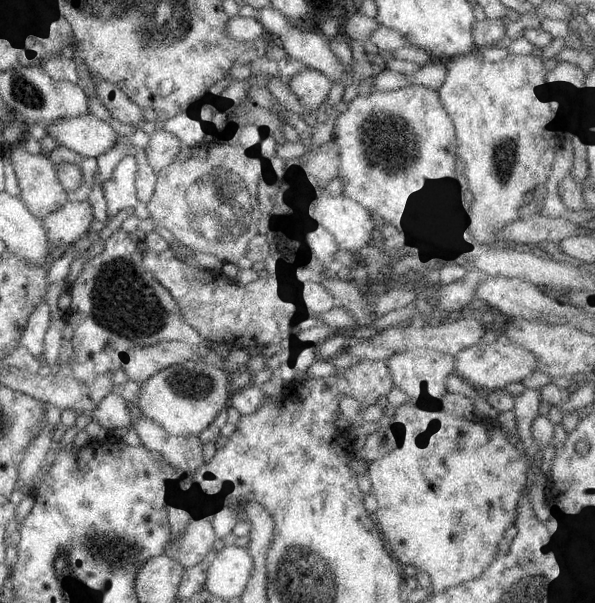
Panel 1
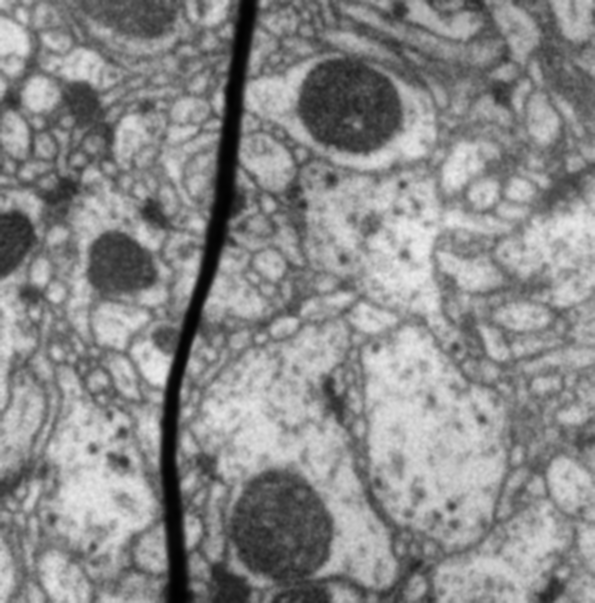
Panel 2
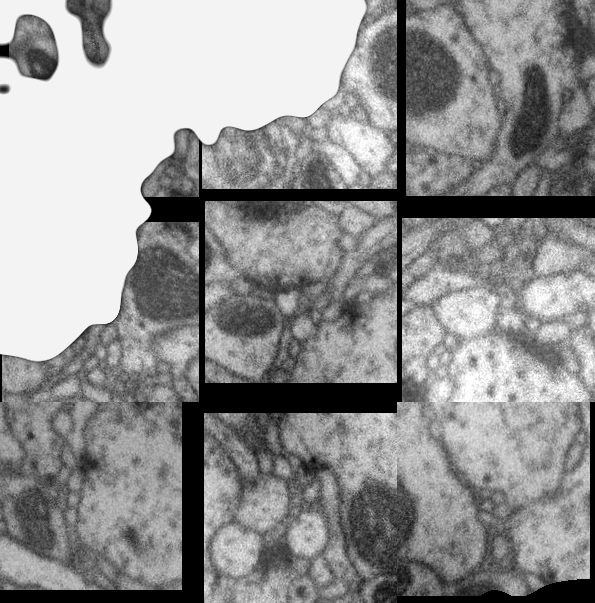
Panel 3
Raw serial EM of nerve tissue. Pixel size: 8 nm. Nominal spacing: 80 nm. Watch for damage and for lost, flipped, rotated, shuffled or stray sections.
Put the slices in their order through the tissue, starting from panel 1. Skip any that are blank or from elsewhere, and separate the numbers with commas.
1, 3, 2

